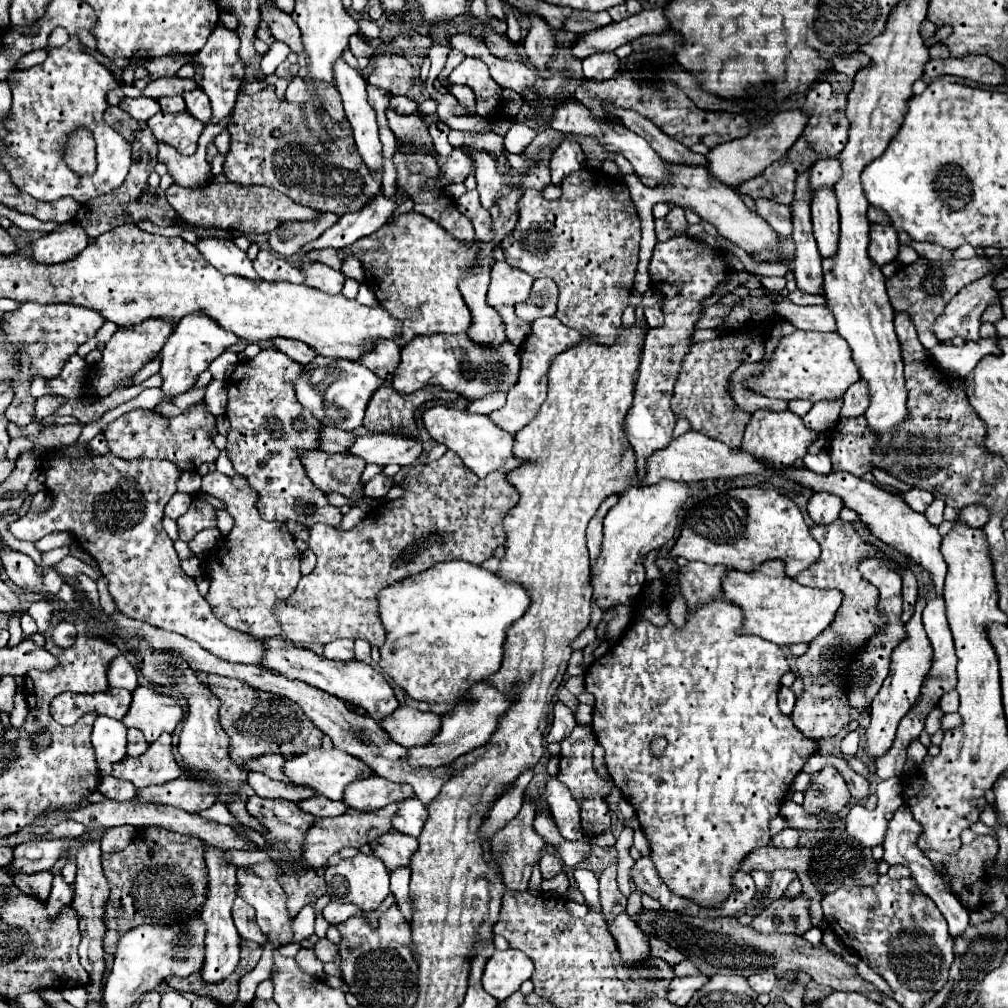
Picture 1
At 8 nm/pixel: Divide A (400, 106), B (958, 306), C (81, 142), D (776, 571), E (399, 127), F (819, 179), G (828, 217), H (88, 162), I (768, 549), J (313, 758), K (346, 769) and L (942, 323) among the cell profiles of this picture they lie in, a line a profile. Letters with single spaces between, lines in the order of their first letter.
A
B L
C H
D
E
F
G
I
J K

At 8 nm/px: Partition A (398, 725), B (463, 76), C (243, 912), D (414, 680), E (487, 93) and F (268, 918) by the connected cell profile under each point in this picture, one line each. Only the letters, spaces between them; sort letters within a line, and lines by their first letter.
A
B E
C
D
F

